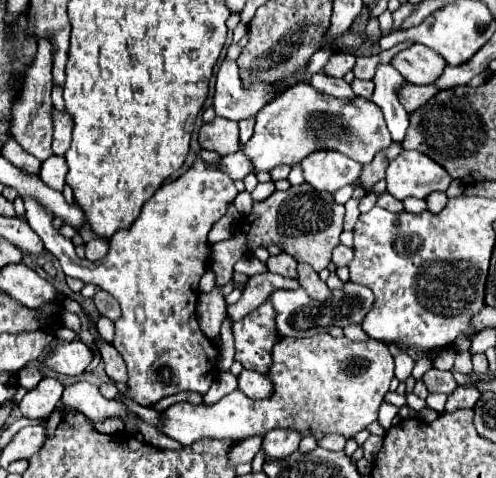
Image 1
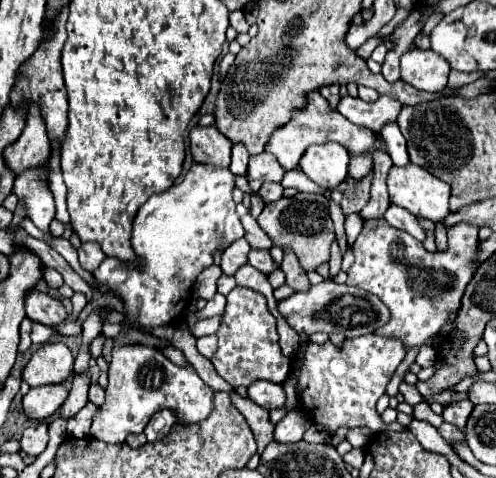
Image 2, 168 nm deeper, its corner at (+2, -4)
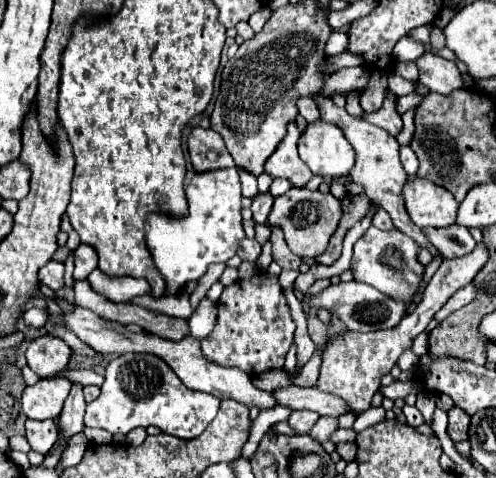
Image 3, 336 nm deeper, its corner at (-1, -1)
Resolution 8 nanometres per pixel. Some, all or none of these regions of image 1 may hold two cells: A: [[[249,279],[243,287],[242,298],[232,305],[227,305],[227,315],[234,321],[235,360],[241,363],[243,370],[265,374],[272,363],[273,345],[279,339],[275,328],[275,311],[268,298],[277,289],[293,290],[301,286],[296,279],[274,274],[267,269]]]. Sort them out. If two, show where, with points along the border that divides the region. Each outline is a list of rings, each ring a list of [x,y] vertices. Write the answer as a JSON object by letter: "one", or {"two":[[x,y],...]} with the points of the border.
{"A":{"two":[[267,299],[250,312],[234,322]]}}

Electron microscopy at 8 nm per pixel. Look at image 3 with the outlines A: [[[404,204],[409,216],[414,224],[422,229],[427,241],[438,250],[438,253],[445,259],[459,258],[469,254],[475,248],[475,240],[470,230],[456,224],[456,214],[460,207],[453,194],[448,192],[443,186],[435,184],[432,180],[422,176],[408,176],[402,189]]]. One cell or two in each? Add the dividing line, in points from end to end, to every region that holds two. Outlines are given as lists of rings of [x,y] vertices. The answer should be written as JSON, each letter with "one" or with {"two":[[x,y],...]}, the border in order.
{"A":{"two":[[455,223],[443,227],[426,226],[421,228]]}}

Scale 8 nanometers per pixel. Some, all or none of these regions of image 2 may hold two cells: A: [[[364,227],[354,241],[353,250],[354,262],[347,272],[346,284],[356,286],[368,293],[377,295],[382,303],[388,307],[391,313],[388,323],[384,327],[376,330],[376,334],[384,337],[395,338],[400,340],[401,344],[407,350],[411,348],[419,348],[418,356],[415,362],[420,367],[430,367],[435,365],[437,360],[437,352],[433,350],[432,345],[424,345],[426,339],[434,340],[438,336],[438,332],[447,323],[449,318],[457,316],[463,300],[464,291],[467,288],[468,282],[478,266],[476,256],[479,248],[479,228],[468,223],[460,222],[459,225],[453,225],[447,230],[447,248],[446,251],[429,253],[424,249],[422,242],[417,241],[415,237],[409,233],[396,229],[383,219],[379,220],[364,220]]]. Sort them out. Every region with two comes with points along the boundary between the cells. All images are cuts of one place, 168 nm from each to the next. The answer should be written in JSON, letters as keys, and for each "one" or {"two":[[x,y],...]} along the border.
{"A":"one"}

